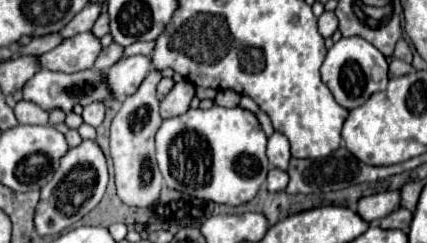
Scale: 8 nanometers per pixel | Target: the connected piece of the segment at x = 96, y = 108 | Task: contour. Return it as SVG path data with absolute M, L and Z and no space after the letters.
M91 103L83 109L83 121L91 127L99 127L105 117L105 105L103 103Z

